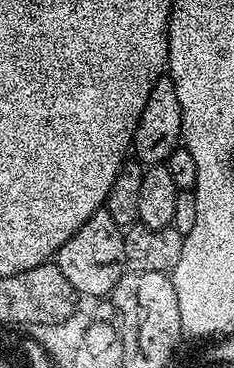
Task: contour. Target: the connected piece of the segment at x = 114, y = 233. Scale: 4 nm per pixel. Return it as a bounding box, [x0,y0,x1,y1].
[54,208,126,298]

